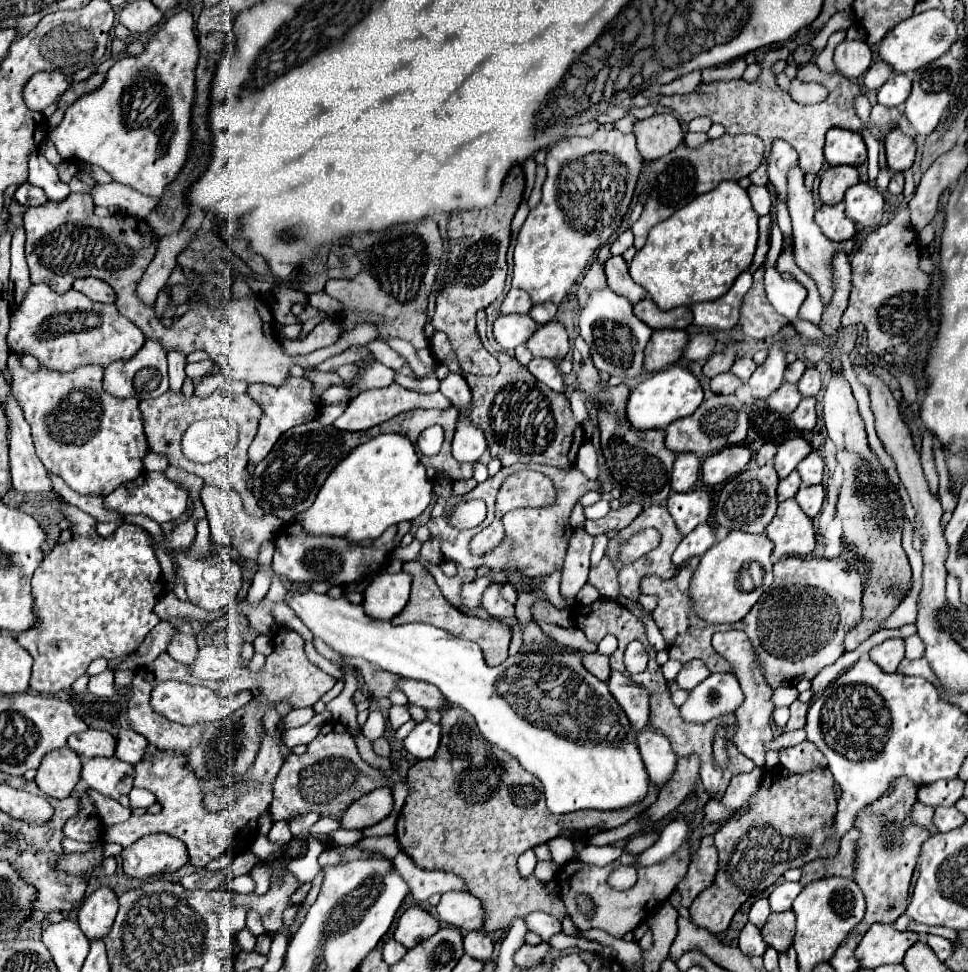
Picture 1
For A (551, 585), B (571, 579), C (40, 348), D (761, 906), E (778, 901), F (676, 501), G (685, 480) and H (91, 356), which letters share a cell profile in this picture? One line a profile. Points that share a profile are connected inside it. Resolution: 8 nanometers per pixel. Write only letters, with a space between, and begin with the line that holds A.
A
B
C H
D
E
F
G

